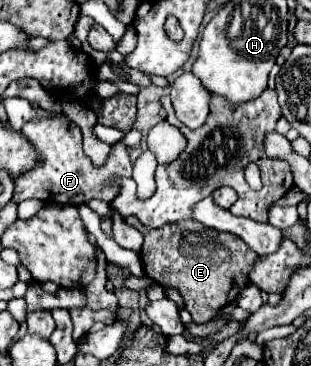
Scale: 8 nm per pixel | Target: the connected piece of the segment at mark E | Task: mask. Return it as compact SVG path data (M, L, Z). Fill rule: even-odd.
M129 216L125 222L135 226L145 238L141 248L145 274L157 284L177 290L195 324L207 324L219 308L235 302L241 288L249 284L249 272L257 254L239 236L215 232L195 220L179 220L163 228L147 228L135 216Z

